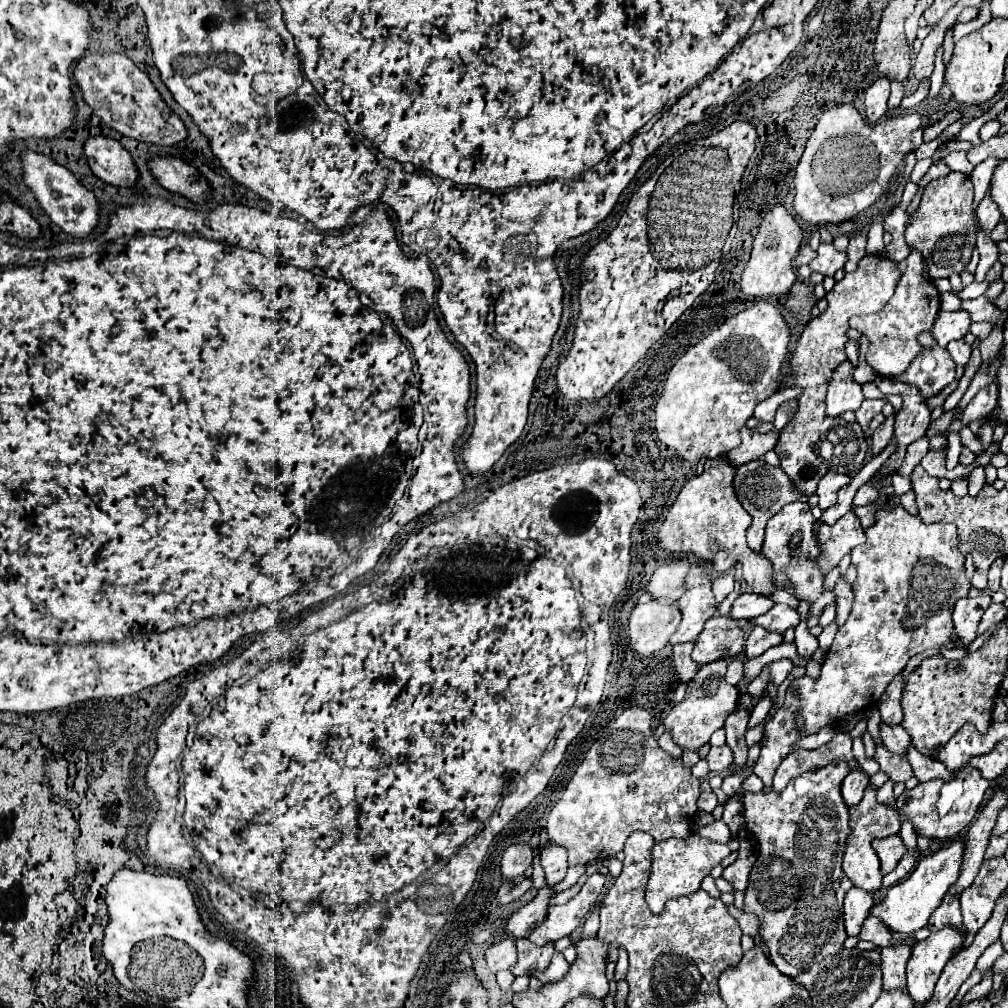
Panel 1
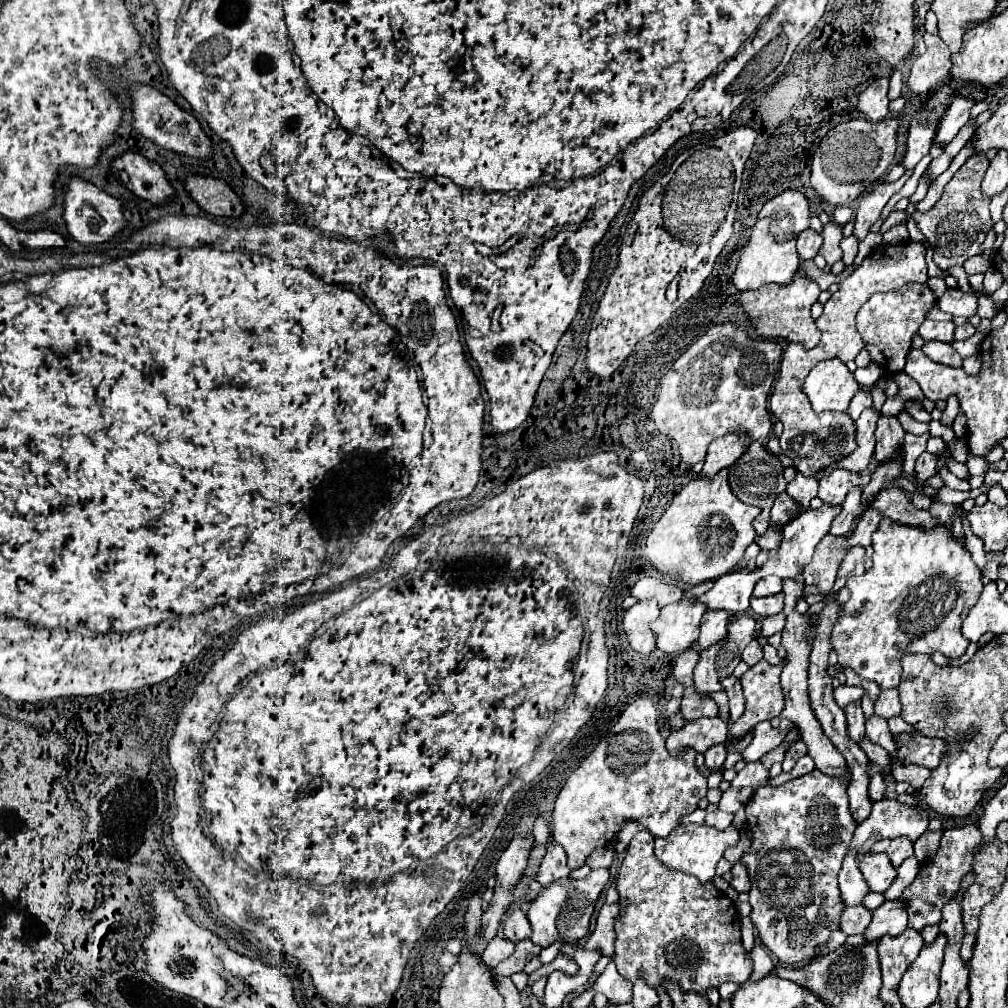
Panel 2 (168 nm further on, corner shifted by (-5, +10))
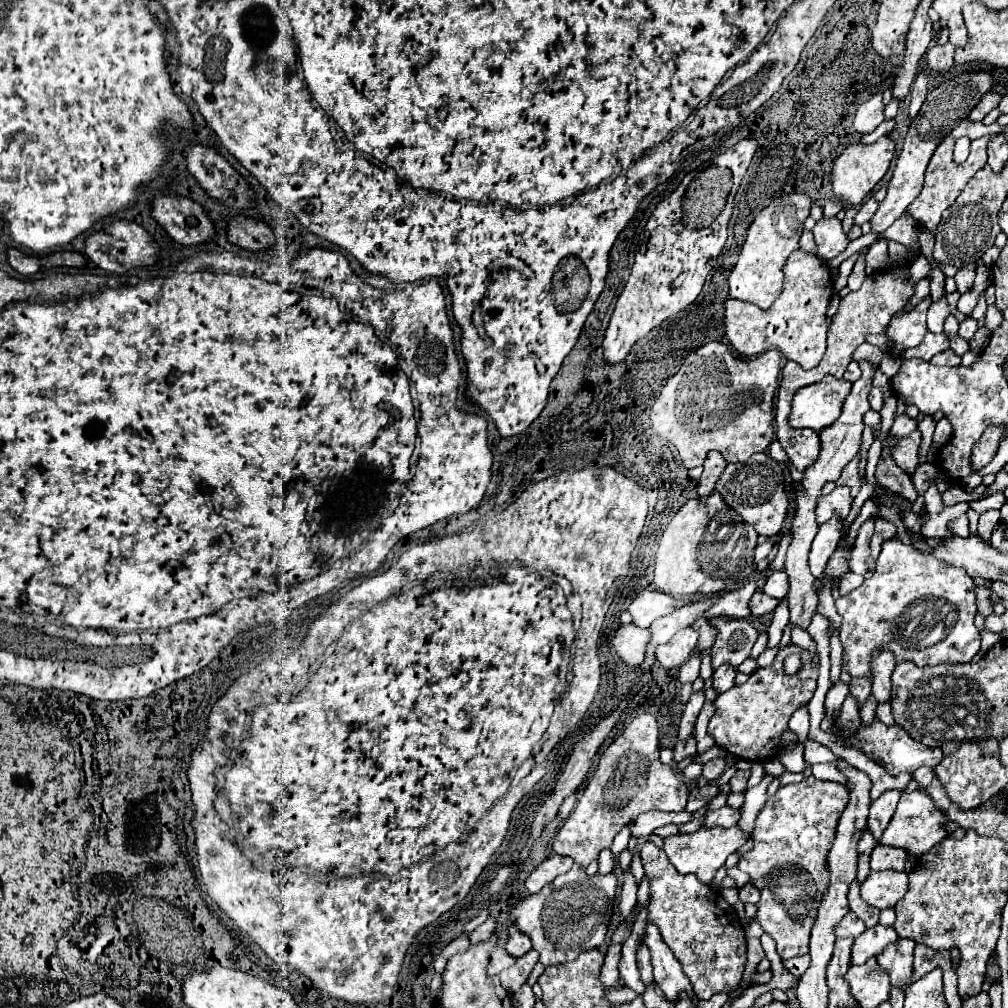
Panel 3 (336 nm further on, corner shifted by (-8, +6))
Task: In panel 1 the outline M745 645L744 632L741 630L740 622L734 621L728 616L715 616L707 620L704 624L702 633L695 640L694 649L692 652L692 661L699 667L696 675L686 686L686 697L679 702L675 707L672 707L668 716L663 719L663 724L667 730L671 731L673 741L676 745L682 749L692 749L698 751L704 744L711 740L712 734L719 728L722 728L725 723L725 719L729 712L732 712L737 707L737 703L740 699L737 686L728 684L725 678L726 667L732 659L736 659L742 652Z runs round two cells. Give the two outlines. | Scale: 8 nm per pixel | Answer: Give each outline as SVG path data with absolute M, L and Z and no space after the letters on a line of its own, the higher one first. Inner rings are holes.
M715 616L707 620L702 633L695 640L692 661L699 666L716 660L736 659L745 645L740 622L728 616Z
M716 660L699 666L694 678L687 682L686 697L672 707L671 712L663 719L665 728L671 731L674 743L680 748L698 751L711 740L716 730L724 726L728 713L737 707L740 699L737 686L724 680L728 663L728 660Z

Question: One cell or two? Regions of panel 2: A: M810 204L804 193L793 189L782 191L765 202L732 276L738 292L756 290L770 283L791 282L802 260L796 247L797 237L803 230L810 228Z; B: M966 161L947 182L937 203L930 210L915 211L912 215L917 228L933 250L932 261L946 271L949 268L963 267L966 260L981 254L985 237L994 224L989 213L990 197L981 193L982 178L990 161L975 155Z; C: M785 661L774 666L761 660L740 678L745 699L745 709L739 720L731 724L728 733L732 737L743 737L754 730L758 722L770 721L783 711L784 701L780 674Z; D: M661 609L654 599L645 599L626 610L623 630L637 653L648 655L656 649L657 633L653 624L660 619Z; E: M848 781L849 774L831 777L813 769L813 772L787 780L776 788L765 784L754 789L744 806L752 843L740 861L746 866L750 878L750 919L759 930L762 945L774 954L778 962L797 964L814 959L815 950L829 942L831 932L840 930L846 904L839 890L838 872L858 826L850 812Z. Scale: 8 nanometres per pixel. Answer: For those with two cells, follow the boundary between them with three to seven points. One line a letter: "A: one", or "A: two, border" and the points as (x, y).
A: one
B: one
C: one
D: one
E: one

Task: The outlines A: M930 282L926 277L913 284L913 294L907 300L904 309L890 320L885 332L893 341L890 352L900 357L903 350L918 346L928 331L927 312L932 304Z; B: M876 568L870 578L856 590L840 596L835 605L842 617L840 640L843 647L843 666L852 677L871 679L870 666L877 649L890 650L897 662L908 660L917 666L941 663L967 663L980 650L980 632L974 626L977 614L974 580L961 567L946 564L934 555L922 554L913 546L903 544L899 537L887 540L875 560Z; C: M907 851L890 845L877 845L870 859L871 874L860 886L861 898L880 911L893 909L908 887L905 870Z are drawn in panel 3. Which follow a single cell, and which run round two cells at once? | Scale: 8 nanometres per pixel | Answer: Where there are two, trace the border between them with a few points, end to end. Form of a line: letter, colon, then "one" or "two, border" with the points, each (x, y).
A: two, border (927, 295), (913, 308), (897, 315)
B: one
C: two, border (871, 871), (885, 869), (902, 871)

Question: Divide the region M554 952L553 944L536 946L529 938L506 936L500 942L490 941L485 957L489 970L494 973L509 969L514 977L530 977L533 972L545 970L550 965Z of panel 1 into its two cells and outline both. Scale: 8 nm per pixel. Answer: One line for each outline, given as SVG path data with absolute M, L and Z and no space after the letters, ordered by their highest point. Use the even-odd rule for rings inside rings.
M506 936L500 942L490 941L485 950L486 964L490 971L498 973L508 970L517 960L515 939Z
M529 938L515 939L517 948L517 960L509 968L516 976L531 976L533 972L545 970L550 965L552 955L555 952L553 944L536 946Z

